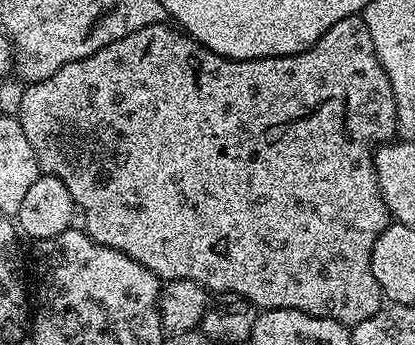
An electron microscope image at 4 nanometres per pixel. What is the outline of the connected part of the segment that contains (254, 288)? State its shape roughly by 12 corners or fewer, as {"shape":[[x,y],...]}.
{"shape":[[363,17],[138,28],[25,85],[83,229],[161,280],[382,308]]}

